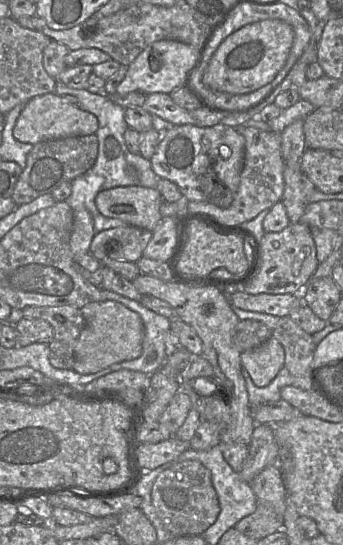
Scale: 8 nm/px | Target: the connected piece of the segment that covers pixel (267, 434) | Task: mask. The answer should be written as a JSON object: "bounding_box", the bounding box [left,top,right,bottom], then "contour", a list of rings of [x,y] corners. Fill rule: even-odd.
{"bounding_box":[241,424,279,483],"contour":[[[256,424],[249,445],[249,454],[242,470],[241,478],[250,483],[267,466],[276,464],[279,446],[274,436],[274,426],[271,424]]]}

